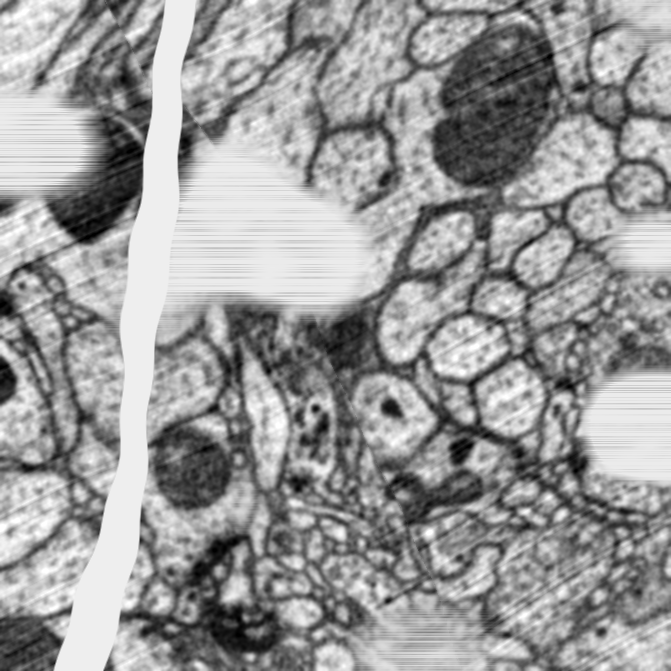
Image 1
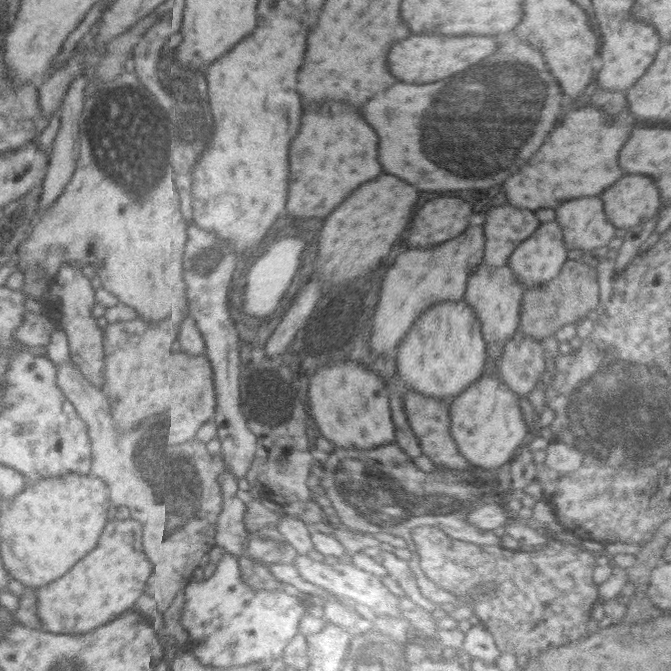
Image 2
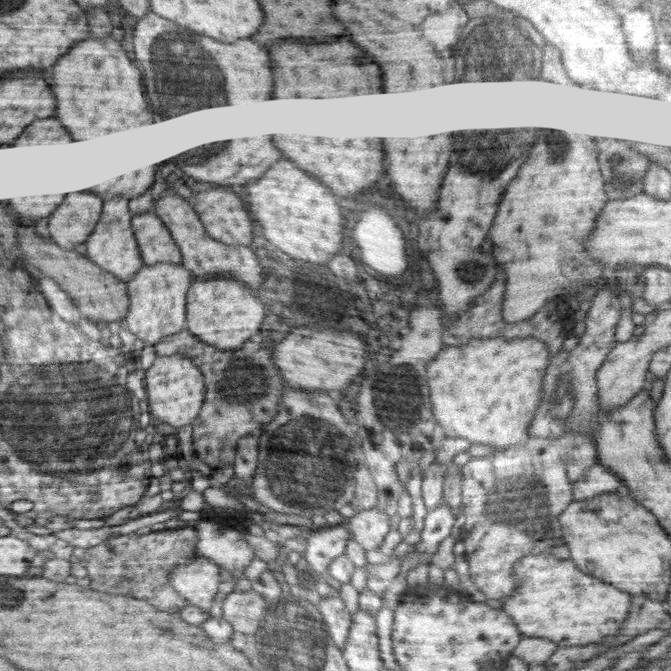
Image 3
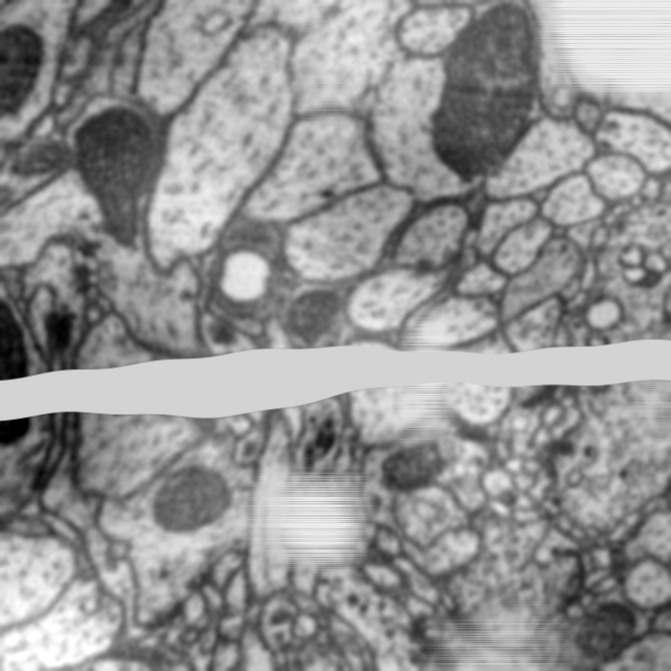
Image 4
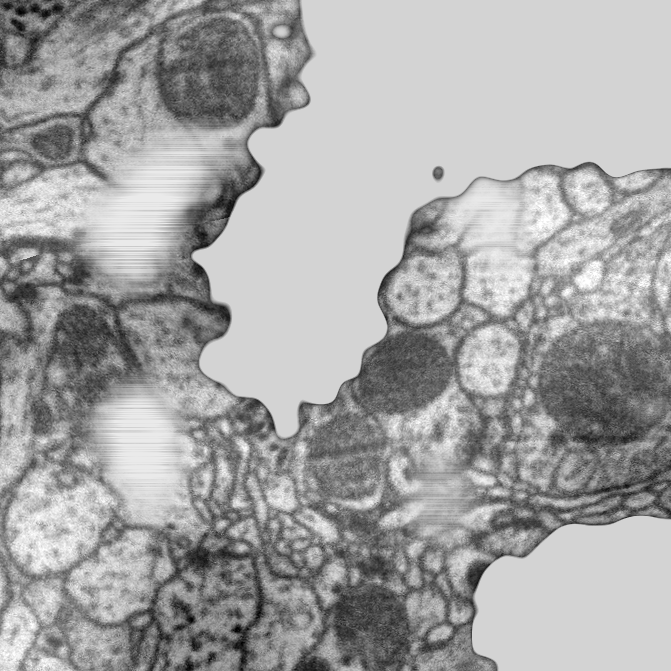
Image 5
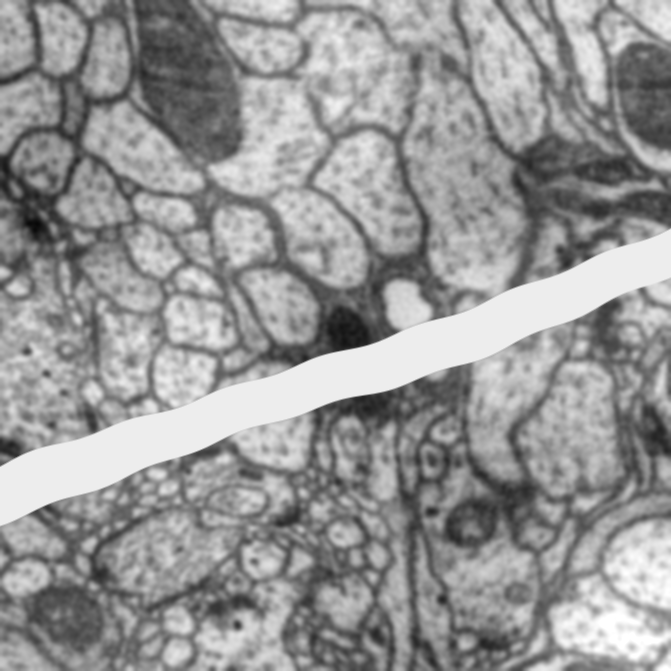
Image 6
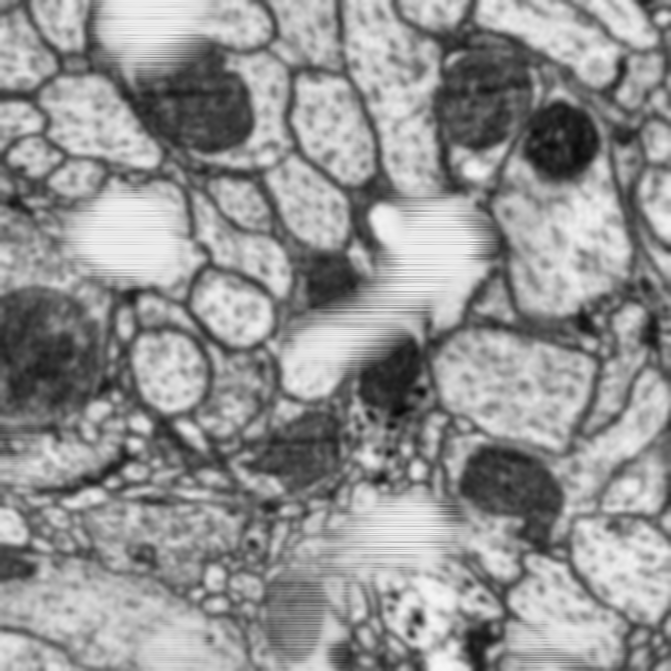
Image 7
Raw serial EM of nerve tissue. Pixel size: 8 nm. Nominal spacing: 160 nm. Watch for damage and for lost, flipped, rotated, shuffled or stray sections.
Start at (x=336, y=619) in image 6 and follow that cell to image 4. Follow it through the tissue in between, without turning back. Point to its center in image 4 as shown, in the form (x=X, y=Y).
(x=304, y=568)

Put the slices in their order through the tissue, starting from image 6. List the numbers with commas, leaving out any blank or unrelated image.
6, 4, 1, 2, 7, 3, 5

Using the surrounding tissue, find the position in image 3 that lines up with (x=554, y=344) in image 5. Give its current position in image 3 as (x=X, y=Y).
(x=114, y=379)

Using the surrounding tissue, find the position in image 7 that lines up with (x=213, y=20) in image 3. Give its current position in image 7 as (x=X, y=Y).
(x=223, y=30)

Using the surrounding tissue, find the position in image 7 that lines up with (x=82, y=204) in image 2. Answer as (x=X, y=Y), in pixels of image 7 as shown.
(x=613, y=235)

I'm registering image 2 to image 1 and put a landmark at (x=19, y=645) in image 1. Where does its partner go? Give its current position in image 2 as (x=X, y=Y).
(x=70, y=657)

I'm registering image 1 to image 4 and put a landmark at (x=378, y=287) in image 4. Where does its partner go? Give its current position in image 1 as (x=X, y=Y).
(x=388, y=321)

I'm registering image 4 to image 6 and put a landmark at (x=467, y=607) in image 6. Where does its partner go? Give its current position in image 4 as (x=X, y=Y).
(x=194, y=580)

